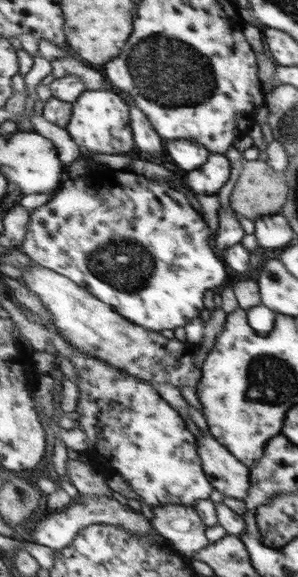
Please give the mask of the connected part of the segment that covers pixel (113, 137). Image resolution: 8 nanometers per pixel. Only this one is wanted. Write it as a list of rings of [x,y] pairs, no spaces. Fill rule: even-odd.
[[[92,90],[81,94],[80,102],[73,103],[73,106],[74,116],[68,124],[68,130],[80,146],[102,154],[123,154],[136,148],[134,132],[130,126],[130,106],[122,96],[104,90]]]

